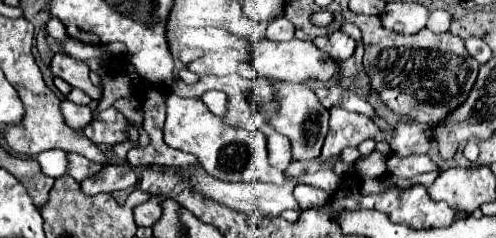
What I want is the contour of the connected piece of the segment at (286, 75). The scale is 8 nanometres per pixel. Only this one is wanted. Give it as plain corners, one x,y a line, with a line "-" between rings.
260,39
258,43
254,43
252,49
252,63
256,67
256,71
266,77
266,79
286,79
286,81
328,81
334,75
338,75
338,65
334,65
334,61
330,61
330,57
326,57
326,53
322,53
320,49
316,49
316,45
312,41
300,41
300,39
290,39
290,41
270,41
270,39

